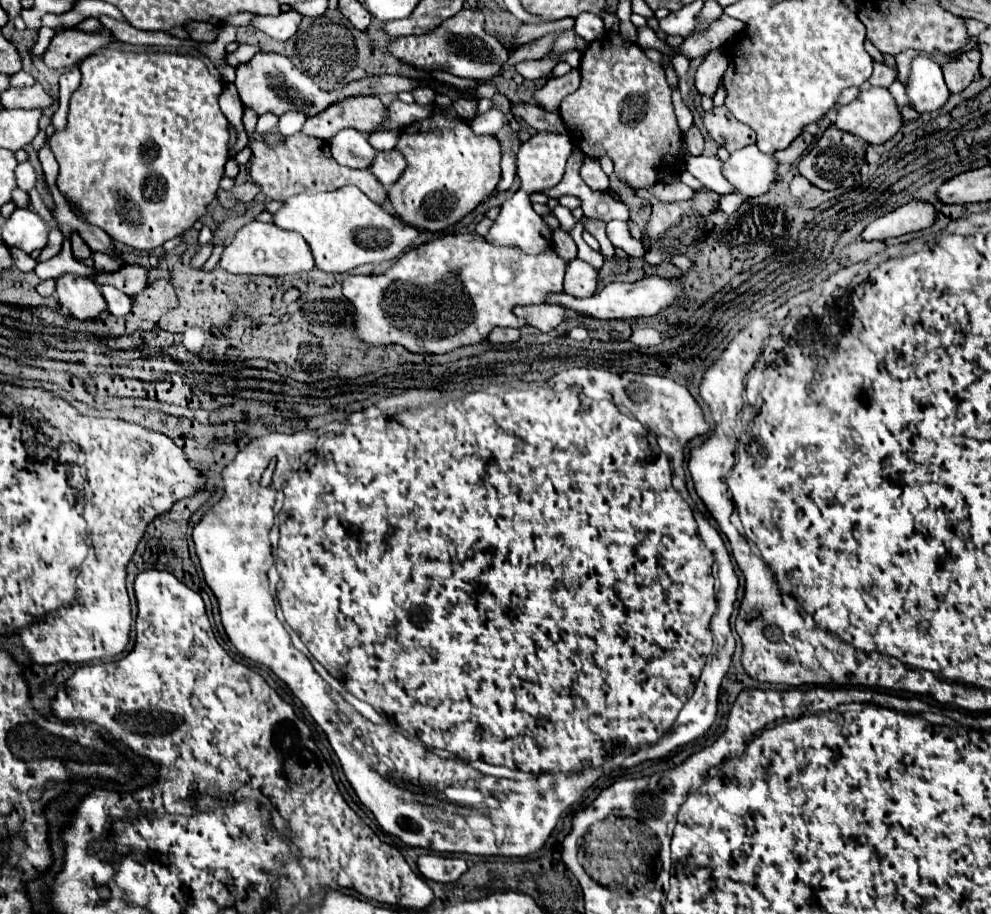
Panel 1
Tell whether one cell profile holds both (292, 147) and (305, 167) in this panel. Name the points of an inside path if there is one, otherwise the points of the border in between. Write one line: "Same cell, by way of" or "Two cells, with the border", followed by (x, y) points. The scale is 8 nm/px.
Same cell, by way of (300, 158)

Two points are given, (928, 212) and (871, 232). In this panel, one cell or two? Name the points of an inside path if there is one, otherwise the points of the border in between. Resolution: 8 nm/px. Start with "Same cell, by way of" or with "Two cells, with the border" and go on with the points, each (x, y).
Same cell, by way of (899, 219)

